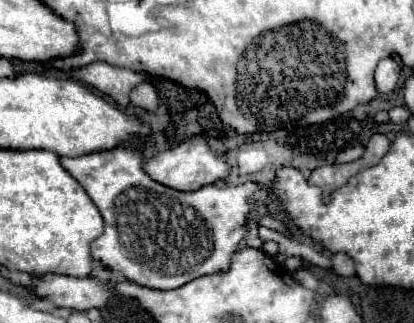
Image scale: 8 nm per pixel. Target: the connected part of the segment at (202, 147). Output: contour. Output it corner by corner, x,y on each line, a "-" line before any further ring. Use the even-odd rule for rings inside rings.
194,137
190,141
184,141
176,149
162,151
162,153
154,155
152,159
144,161
142,169
156,183
162,183
162,185
172,187
172,189
178,189
178,191
196,191
198,187
212,185
218,179
224,179
228,175
228,171
230,171
230,167
226,165
226,161
222,157
214,155
208,149
208,145
206,145
206,141
202,137

